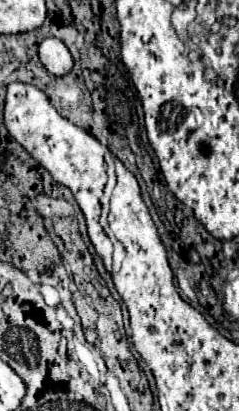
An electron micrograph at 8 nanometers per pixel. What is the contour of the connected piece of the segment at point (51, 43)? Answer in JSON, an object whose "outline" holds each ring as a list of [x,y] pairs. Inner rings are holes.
{"outline":[[[48,37],[40,43],[38,47],[38,55],[40,55],[40,61],[42,65],[56,77],[62,77],[66,73],[72,71],[72,65],[74,65],[74,59],[68,51],[68,47],[56,39],[56,37]]]}

